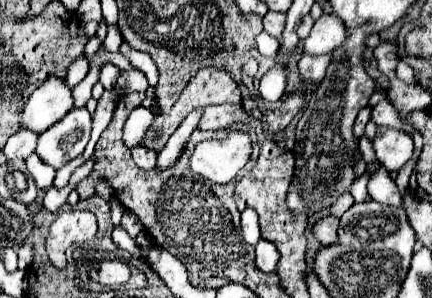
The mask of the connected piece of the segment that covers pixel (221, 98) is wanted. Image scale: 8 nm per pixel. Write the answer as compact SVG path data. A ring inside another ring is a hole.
M203 68L201 72L197 72L191 82L187 84L187 88L183 90L183 94L179 96L179 100L175 102L175 106L169 110L169 112L163 112L161 116L155 118L155 124L153 124L153 132L155 136L147 136L143 140L143 146L147 148L153 148L153 150L161 150L165 146L165 142L169 140L169 136L173 134L173 130L181 124L181 120L197 106L209 106L209 104L225 104L225 102L231 102L231 104L239 104L241 102L241 94L239 94L239 88L237 84L233 82L233 78L225 72L225 70L217 70L217 68Z

